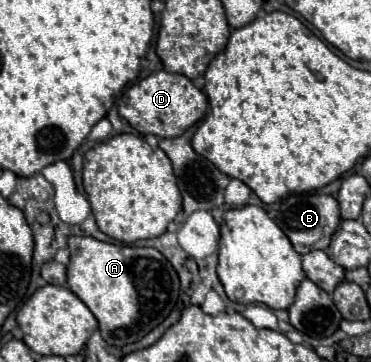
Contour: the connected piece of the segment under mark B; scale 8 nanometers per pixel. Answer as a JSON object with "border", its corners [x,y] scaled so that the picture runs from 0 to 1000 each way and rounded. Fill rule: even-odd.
{"border":[[[841,530],[782,536],[782,541],[755,552],[749,591],[739,597],[739,613],[782,657],[782,669],[803,702],[825,702],[825,696],[841,696],[852,685],[879,691],[895,646],[906,641],[906,630],[916,619],[916,575],[911,575],[911,558],[900,541],[841,536]]]}

